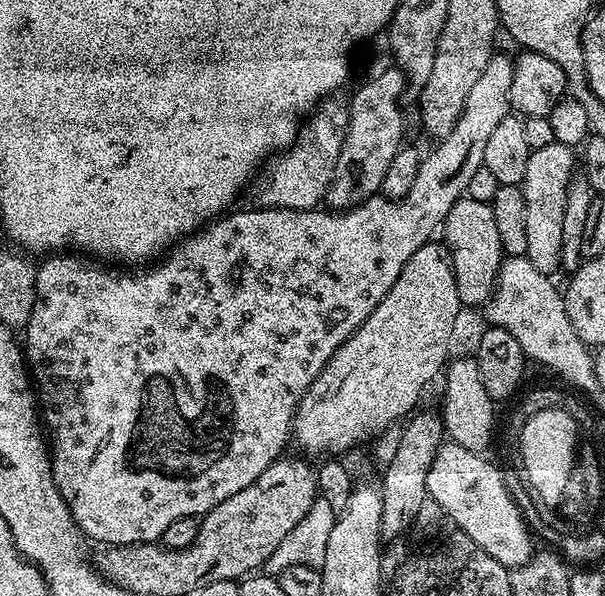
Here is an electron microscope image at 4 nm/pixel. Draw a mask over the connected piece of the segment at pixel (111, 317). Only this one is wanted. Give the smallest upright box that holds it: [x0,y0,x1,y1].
[22,52,513,547]

